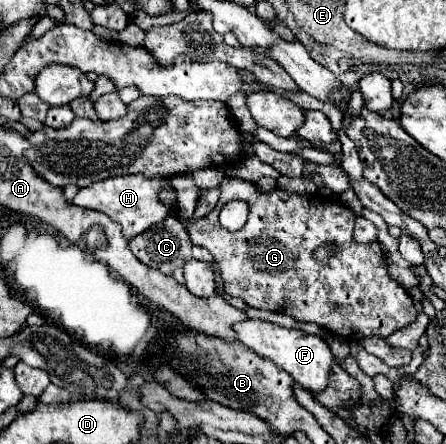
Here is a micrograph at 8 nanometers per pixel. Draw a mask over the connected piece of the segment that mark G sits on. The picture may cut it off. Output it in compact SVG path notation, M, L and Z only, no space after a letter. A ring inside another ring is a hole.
M227 177L221 181L221 199L217 207L197 223L187 221L185 227L193 245L207 247L213 259L219 263L225 281L225 291L231 297L241 297L247 305L255 309L285 313L297 321L313 321L325 327L330 334L341 335L349 343L357 343L359 339L371 335L387 337L393 331L407 327L415 321L417 311L409 293L389 277L387 261L379 243L357 243L353 239L353 221L355 213L339 201L329 201L319 195L287 193L281 189L261 193L251 181ZM235 199L249 203L249 219L243 225L243 229L227 231L219 223L219 211L227 201ZM327 243L339 245L339 253L333 255L329 263L317 263L313 259L313 251Z

